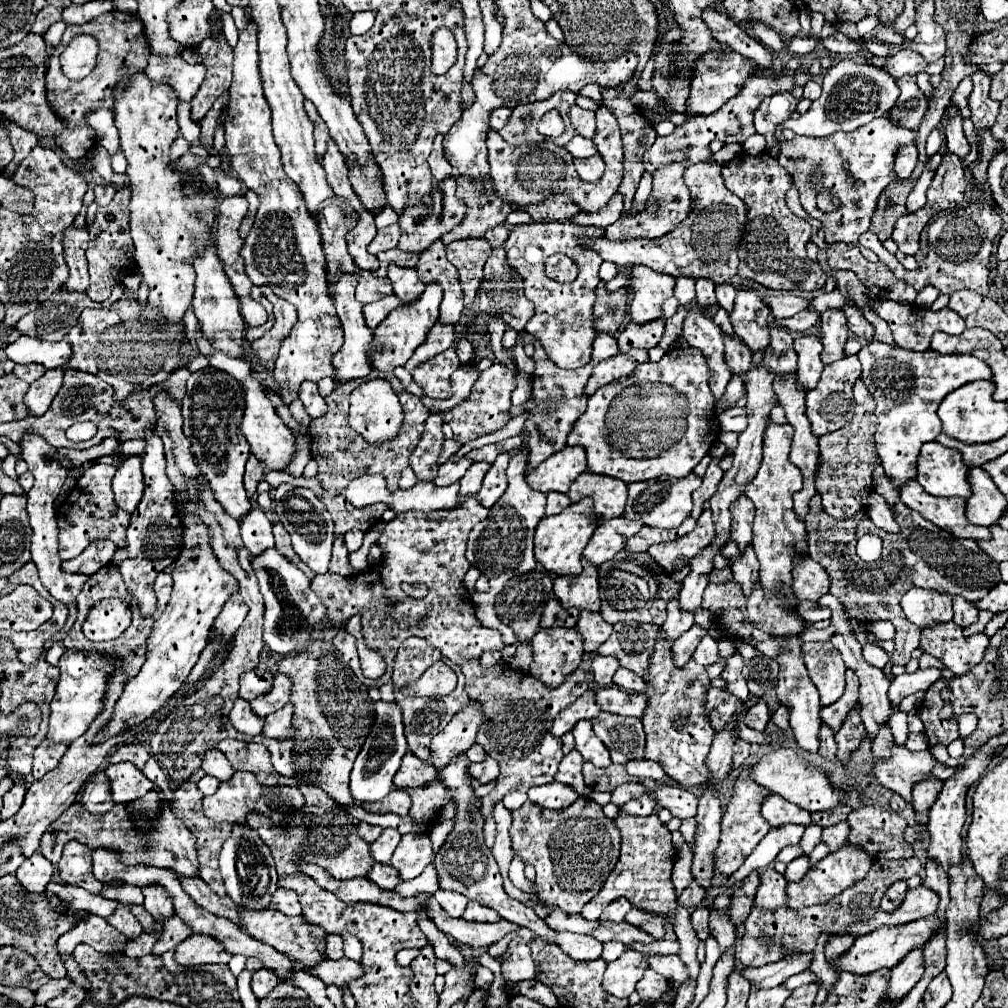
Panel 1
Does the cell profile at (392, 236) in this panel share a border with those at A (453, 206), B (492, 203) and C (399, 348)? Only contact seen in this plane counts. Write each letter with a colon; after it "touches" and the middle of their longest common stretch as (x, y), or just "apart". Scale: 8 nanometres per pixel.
A: touches (399, 234)
B: apart
C: apart

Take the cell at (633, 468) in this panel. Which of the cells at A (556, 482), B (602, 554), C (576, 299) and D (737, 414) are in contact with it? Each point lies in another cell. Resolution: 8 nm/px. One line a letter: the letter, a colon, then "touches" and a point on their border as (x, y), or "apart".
A: touches (585, 453)
B: apart
C: apart
D: touches (717, 421)

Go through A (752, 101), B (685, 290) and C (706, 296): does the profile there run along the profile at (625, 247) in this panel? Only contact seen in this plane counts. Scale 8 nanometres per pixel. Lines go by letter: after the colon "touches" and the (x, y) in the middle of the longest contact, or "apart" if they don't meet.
A: touches (698, 162)
B: touches (686, 276)
C: touches (707, 278)

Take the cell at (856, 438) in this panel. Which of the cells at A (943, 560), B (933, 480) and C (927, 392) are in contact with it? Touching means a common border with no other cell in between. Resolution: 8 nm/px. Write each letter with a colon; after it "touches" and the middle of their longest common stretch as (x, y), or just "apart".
A: touches (834, 516)
B: apart
C: touches (876, 418)

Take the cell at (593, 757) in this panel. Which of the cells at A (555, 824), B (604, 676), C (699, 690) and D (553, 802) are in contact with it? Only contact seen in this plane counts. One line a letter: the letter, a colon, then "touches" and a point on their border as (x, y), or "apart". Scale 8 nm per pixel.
A: apart
B: apart
C: apart
D: apart

